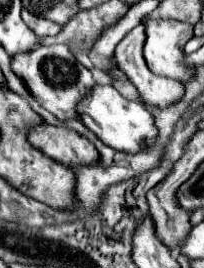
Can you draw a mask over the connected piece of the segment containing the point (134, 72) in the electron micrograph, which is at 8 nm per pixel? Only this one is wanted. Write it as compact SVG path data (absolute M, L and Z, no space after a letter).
M137 25L137 29L129 31L123 43L115 49L115 59L119 69L129 77L129 81L137 87L141 101L149 105L149 109L169 107L177 103L185 95L185 85L173 79L161 79L153 75L143 59L143 43L145 43L145 25Z

